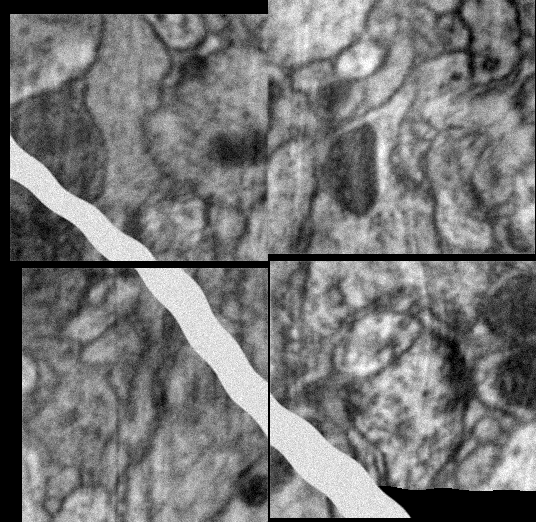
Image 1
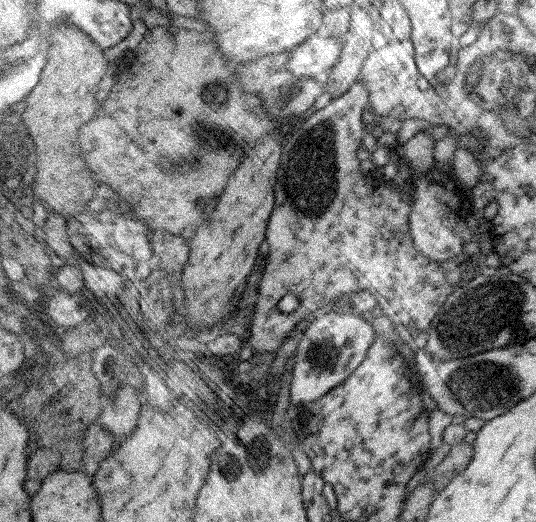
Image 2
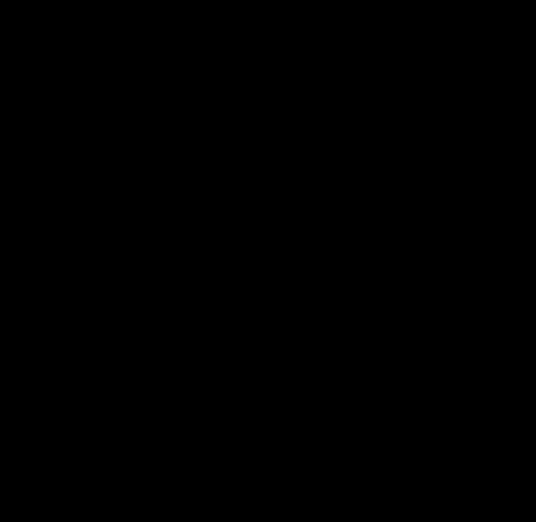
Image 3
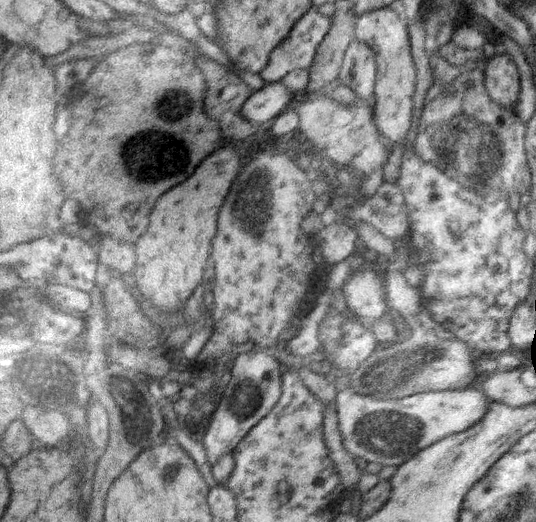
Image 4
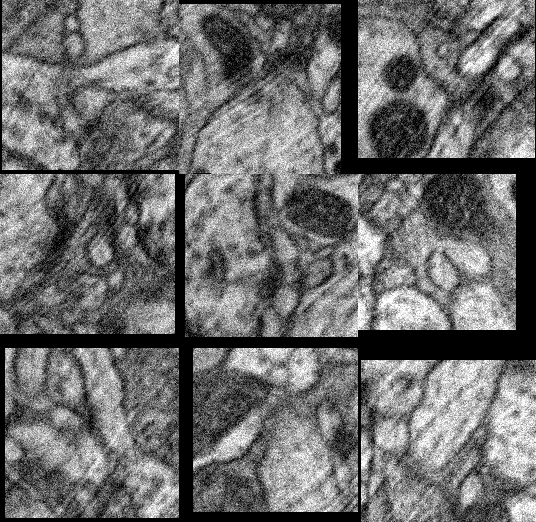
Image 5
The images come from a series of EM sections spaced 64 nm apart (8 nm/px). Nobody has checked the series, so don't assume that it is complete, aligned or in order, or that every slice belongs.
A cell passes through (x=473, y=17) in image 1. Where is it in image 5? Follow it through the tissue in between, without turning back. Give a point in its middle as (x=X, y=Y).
(x=174, y=506)

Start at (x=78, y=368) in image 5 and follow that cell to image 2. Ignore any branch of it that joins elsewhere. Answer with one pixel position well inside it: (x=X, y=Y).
(x=395, y=24)

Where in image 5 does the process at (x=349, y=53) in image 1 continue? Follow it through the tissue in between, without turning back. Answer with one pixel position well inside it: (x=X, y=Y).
(x=475, y=60)

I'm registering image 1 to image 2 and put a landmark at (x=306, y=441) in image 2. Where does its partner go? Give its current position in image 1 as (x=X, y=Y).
(x=357, y=417)

